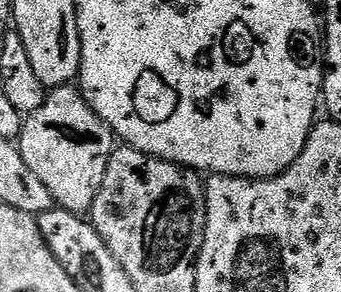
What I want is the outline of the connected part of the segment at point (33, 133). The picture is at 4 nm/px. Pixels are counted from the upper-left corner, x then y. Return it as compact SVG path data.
M74 84L62 85L60 89L52 89L47 94L47 102L40 109L33 111L23 122L23 130L17 138L19 154L27 165L27 171L34 180L51 196L52 202L60 210L76 215L83 215L95 202L101 183L105 179L105 171L109 167L109 159L116 148L117 138L111 129L97 114L91 110L84 100L82 92Z

